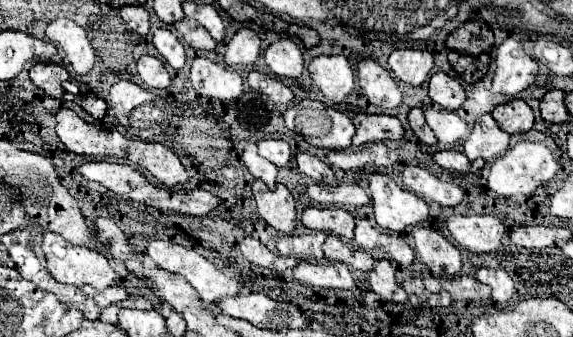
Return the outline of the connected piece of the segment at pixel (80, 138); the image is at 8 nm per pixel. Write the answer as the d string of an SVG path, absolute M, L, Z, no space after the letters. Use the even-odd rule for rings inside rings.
M59 109L55 113L55 119L57 119L57 125L55 125L55 133L57 137L61 139L61 143L77 153L77 155L85 155L85 157L117 157L117 159L127 159L143 169L147 169L159 183L167 185L167 187L173 187L177 183L185 183L189 179L185 167L181 165L181 161L177 159L175 153L171 153L165 145L161 143L145 143L145 141L135 141L135 139L127 139L123 137L115 129L106 129L104 127L98 127L95 125L89 125L85 123L75 111L71 109Z

